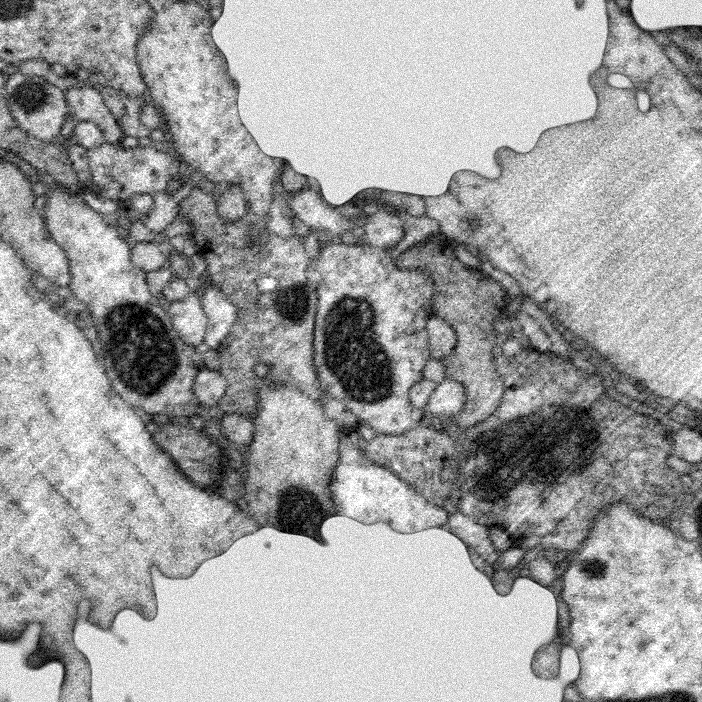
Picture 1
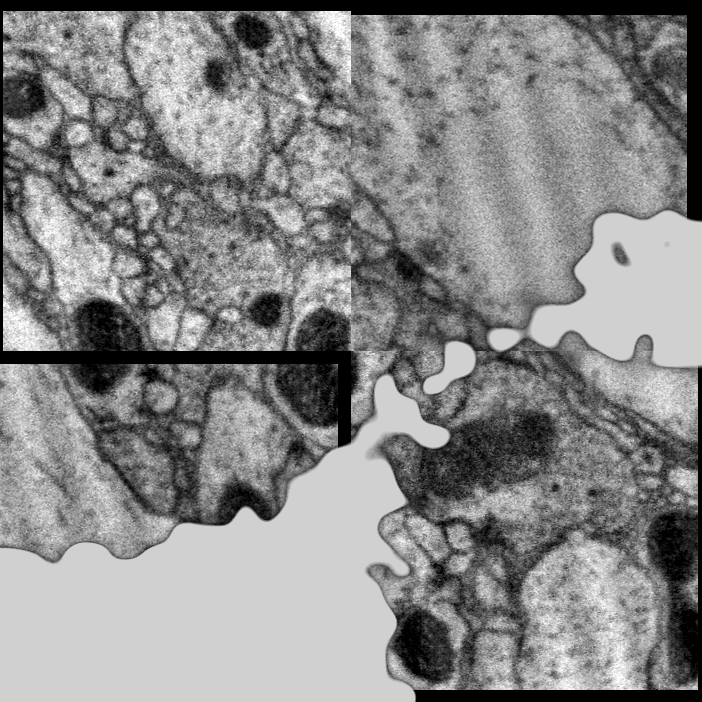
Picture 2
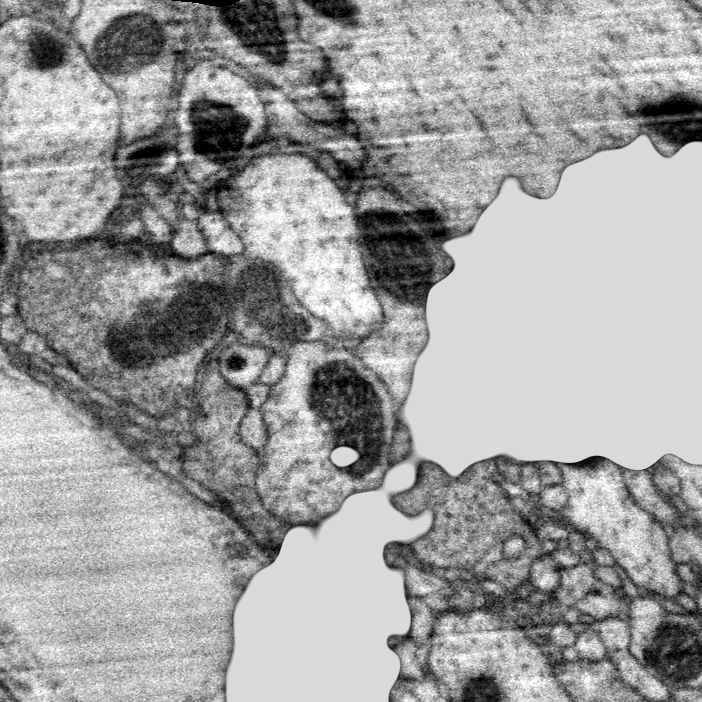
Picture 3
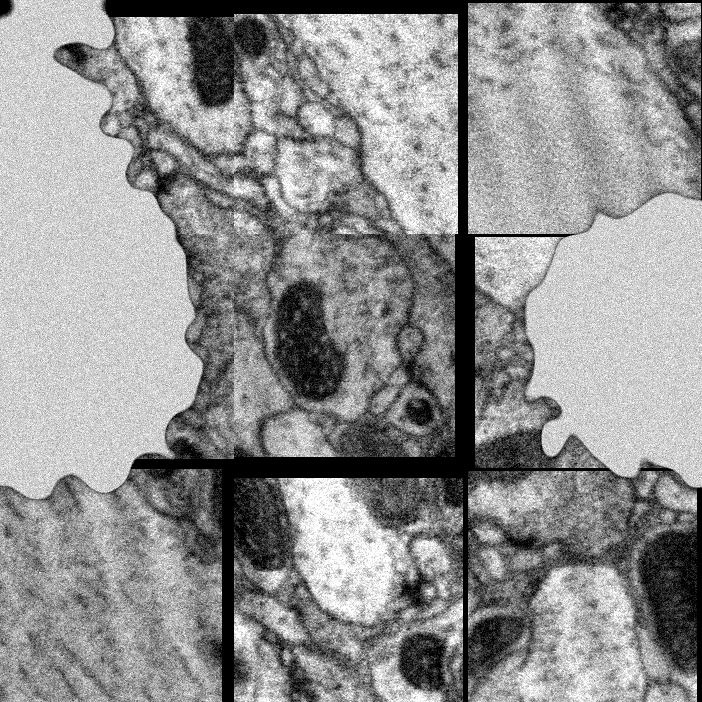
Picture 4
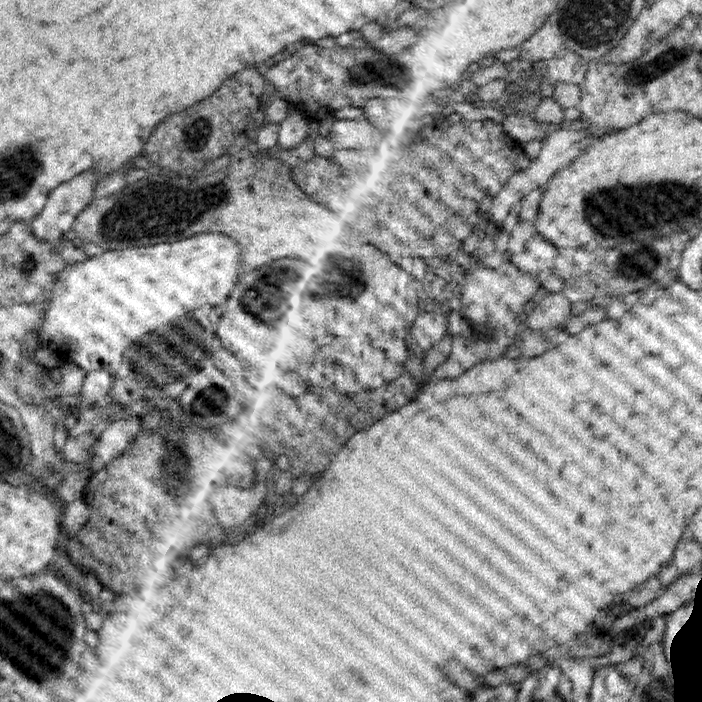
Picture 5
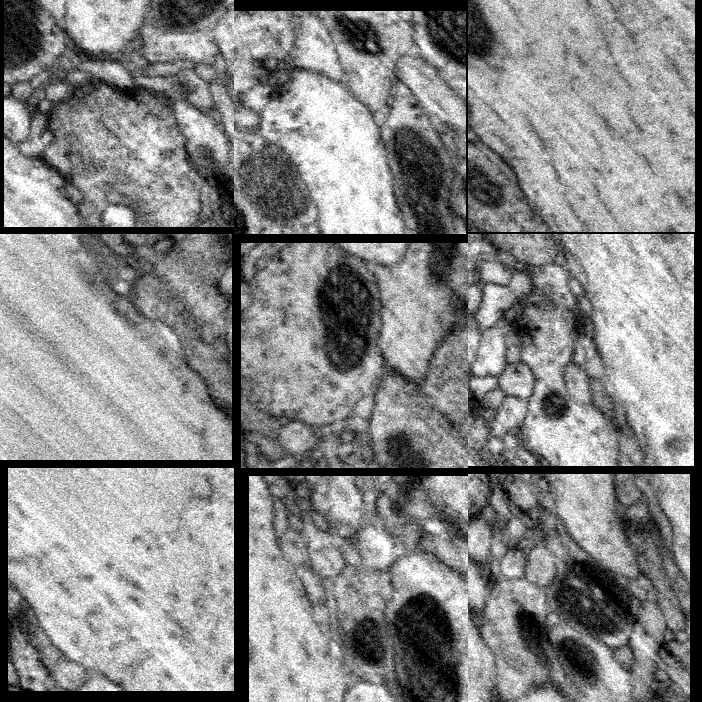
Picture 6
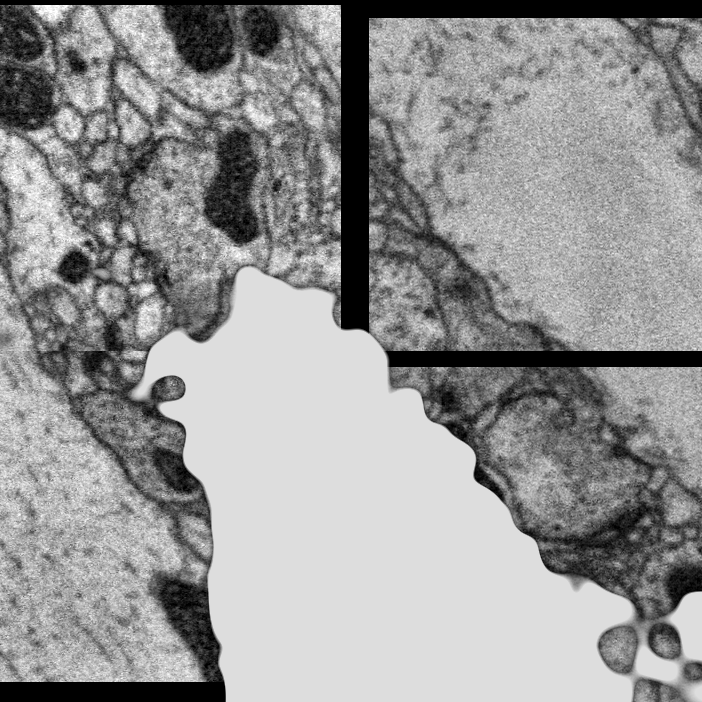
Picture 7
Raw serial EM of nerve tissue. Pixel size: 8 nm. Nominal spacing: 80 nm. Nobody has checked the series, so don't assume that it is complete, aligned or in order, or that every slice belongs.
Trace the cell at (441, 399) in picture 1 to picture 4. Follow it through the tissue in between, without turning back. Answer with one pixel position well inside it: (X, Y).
(417, 411)

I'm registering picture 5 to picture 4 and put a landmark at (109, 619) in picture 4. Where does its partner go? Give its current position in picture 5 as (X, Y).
(56, 65)

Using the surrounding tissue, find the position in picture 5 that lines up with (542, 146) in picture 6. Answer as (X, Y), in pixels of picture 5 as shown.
(144, 85)

